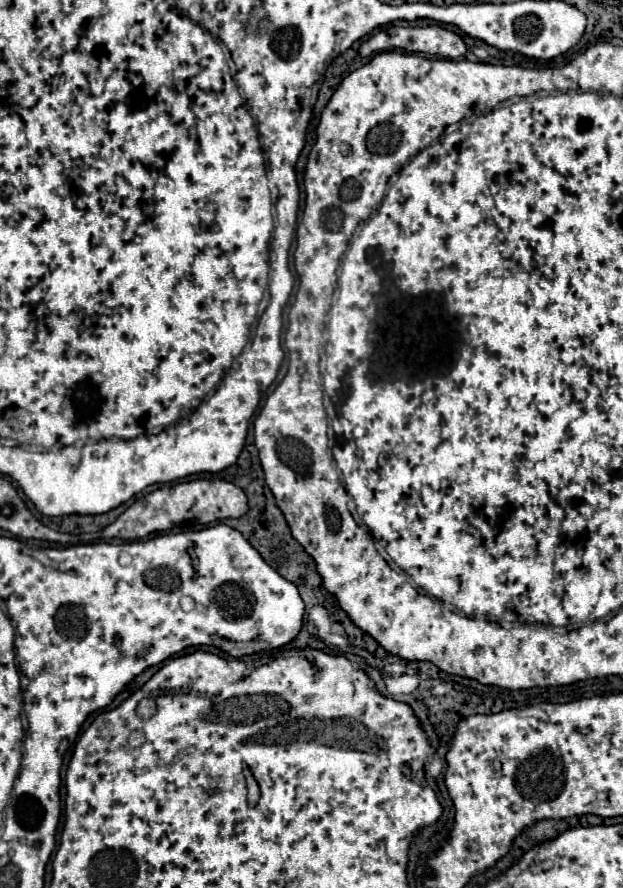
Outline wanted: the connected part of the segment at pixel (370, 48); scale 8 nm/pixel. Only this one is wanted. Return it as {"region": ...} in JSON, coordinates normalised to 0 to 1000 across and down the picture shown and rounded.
{"region":[[[623,29],[594,41],[591,47],[578,52],[578,63],[594,63],[616,56],[648,56],[648,59],[677,59],[697,61],[703,65],[742,65],[748,61],[748,50],[742,43],[709,29],[684,32],[648,32]]]}

